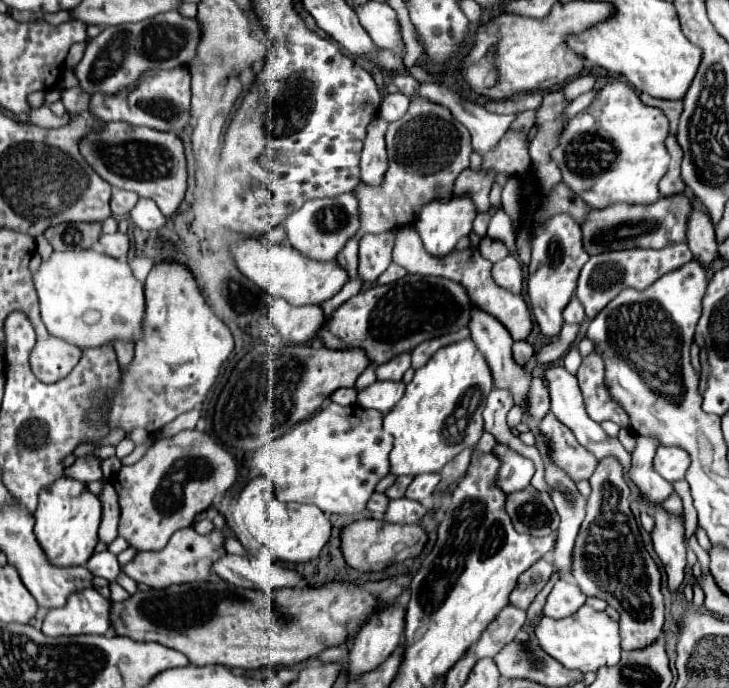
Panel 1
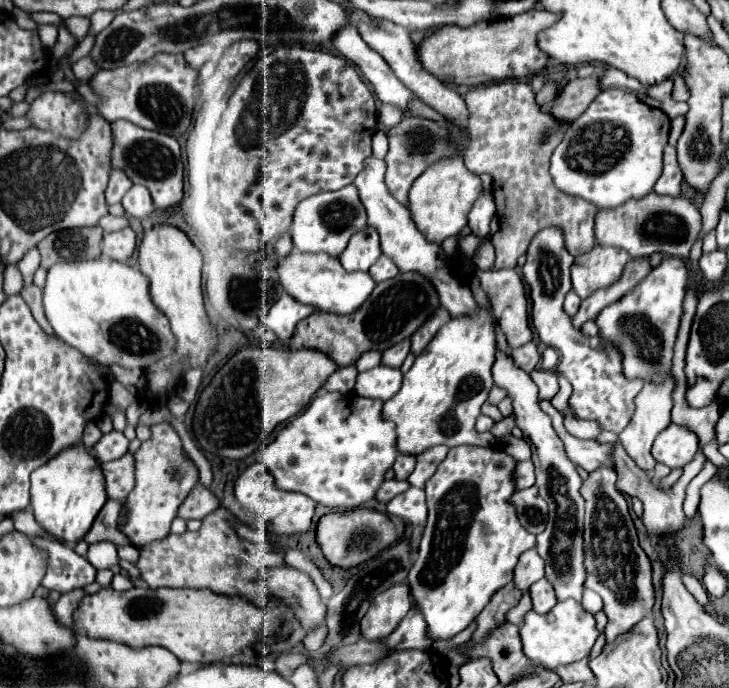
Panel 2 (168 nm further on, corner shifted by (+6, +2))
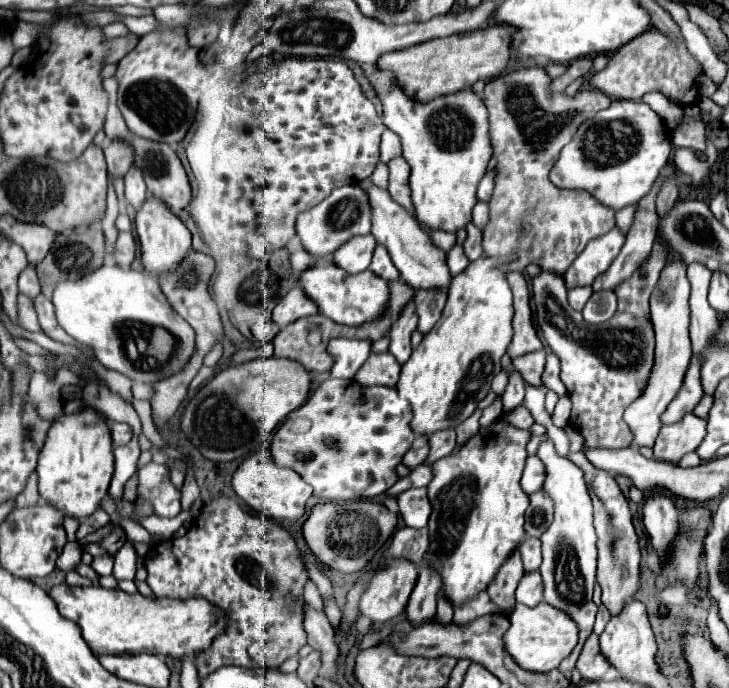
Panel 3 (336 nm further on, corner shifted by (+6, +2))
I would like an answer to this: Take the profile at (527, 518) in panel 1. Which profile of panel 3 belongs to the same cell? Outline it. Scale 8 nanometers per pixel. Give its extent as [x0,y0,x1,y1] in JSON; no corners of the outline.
[524,491,552,537]

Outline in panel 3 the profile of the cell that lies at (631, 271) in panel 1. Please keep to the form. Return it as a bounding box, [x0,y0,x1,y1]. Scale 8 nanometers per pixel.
[566,229,622,289]

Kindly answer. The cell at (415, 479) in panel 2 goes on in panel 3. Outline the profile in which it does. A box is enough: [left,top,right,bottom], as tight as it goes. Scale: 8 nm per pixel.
[426,429,456,465]

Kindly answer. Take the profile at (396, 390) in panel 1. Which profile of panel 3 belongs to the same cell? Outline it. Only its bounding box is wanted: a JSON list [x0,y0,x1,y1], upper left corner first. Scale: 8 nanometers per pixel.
[354,353,400,387]

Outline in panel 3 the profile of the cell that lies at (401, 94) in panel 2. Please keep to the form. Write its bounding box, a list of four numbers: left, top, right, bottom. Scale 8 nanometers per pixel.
[364,65,492,233]

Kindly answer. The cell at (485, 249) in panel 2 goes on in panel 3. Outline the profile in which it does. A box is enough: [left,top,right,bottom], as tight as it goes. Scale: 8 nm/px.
[464,223,484,261]

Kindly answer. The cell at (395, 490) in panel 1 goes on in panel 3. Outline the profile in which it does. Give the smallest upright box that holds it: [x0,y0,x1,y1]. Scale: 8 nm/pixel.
[402,437,428,469]

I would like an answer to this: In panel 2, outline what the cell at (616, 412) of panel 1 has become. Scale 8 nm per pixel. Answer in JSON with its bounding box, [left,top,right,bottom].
[522,229,644,433]

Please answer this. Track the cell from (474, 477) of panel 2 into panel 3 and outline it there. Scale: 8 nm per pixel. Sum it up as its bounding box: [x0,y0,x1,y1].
[428,419,530,605]

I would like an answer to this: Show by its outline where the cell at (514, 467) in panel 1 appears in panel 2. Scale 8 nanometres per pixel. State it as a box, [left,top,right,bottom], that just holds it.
[516,461,534,489]

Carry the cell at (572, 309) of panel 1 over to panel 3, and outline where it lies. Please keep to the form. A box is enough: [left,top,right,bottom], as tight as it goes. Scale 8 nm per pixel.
[568,287,592,311]

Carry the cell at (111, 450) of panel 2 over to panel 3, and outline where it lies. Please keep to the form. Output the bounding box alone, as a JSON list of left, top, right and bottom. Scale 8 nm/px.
[110,423,132,447]

